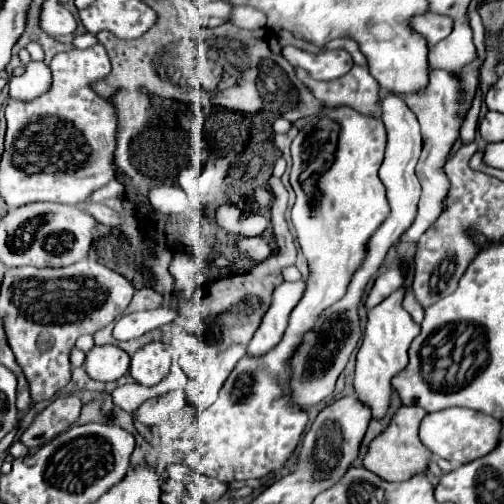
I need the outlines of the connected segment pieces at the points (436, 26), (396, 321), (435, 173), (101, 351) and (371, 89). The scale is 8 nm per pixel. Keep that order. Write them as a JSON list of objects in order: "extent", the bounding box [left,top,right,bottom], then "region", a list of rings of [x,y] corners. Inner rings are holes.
[{"extent":[411,12,451,46],"region":[[[427,12],[425,16],[411,20],[411,26],[415,26],[417,32],[421,32],[427,38],[429,46],[441,42],[451,34],[451,20],[447,20],[447,16],[439,16],[433,12]]]},{"extent":[355,290,419,420],"region":[[[405,290],[393,292],[385,298],[379,306],[369,310],[369,320],[365,326],[363,344],[357,352],[357,366],[355,366],[355,396],[361,404],[371,408],[371,418],[381,420],[391,404],[391,380],[405,370],[407,366],[407,350],[411,340],[419,334],[419,326],[413,322],[409,312],[401,306]]]},{"extent":[397,60,481,270],"region":[[[475,60],[475,64],[471,64],[471,68],[467,68],[467,72],[463,72],[463,80],[455,80],[455,76],[451,76],[449,72],[433,70],[431,76],[429,76],[429,86],[423,92],[403,94],[403,100],[415,112],[415,116],[417,116],[417,120],[421,124],[421,134],[423,134],[423,152],[421,152],[421,158],[419,158],[419,164],[417,164],[417,178],[419,178],[421,186],[423,186],[419,212],[417,212],[417,218],[415,218],[413,226],[403,234],[401,242],[397,244],[397,252],[399,252],[399,258],[401,258],[401,268],[403,270],[405,270],[405,262],[409,258],[413,258],[419,236],[441,214],[441,202],[443,202],[443,198],[447,196],[447,190],[449,190],[449,180],[443,174],[441,166],[445,164],[455,138],[459,136],[459,126],[461,126],[463,118],[465,118],[465,112],[471,106],[471,100],[473,100],[473,94],[475,94],[475,88],[477,88],[479,66],[481,66],[481,62]]]},{"extent":[85,346,129,382],"region":[[[95,346],[87,352],[85,370],[93,380],[111,382],[129,370],[129,354],[117,346]]]},{"extent":[307,64,379,118],"region":[[[355,64],[345,78],[331,82],[307,82],[325,106],[351,106],[369,118],[379,118],[379,82],[369,74],[367,66]]]}]

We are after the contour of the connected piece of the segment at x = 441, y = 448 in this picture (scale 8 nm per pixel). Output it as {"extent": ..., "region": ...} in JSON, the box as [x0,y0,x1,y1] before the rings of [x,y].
{"extent":[419,408,503,464],"region":[[[449,408],[449,410],[439,410],[439,412],[427,414],[423,418],[419,436],[421,436],[423,444],[431,450],[433,456],[445,458],[453,464],[467,464],[481,456],[487,456],[491,450],[497,448],[501,428],[503,428],[503,422],[495,420],[487,414],[467,410],[467,408]]]}

